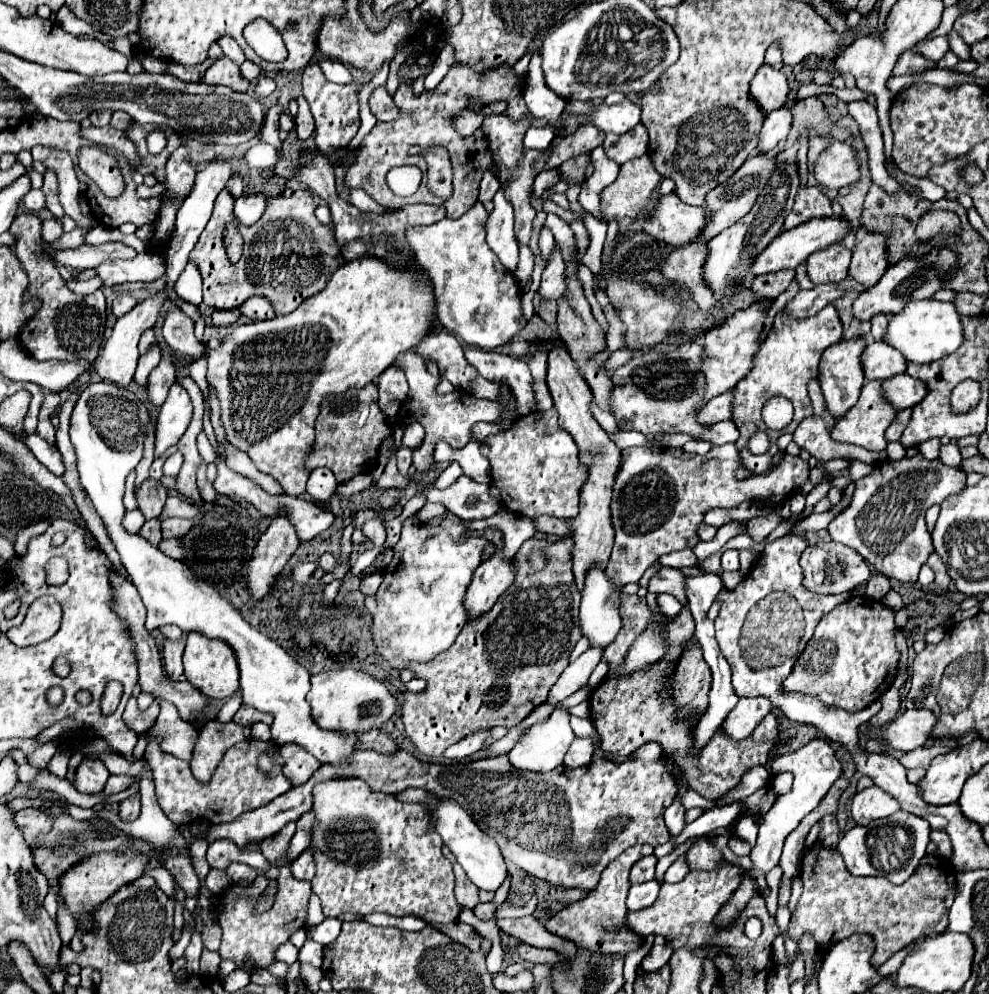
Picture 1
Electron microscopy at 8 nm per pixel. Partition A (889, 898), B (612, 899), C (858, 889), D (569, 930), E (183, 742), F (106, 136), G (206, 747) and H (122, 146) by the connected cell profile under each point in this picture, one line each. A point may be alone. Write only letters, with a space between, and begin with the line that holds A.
A C
B D
E
F H
G

